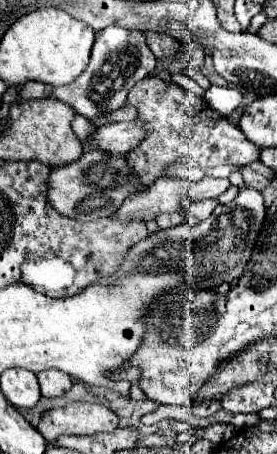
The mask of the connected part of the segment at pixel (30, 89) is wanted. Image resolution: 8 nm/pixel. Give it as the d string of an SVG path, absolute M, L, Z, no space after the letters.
M28 82L28 84L24 84L24 94L20 94L20 98L22 100L28 100L28 98L42 98L46 92L44 92L44 84L42 82Z

